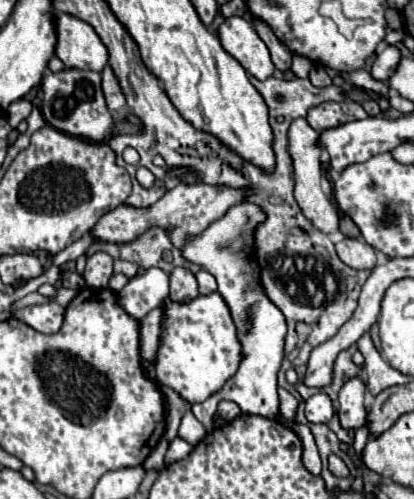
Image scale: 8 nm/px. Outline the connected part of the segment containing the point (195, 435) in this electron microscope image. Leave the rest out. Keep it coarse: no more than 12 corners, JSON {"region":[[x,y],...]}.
{"region":[[185,413],[179,437],[197,445],[207,433],[191,413]]}

